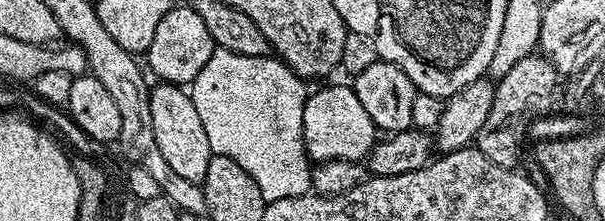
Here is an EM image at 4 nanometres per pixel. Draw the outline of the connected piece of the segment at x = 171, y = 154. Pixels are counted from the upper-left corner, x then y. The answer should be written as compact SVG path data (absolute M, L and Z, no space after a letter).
M158 81L156 85L149 92L151 128L155 128L155 144L159 144L159 152L163 152L167 164L171 164L171 169L183 176L183 180L204 183L207 164L211 164L213 153L211 144L207 144L207 131L199 121L199 112L195 112L192 93L172 82Z

